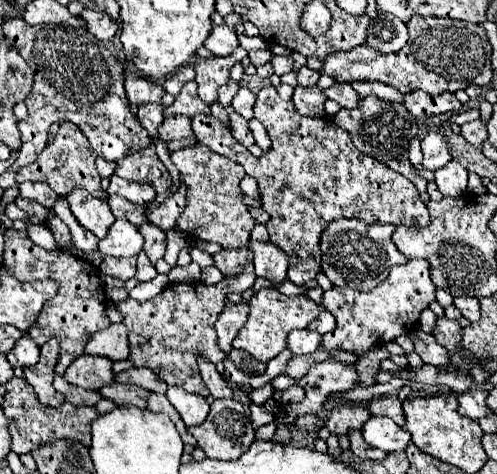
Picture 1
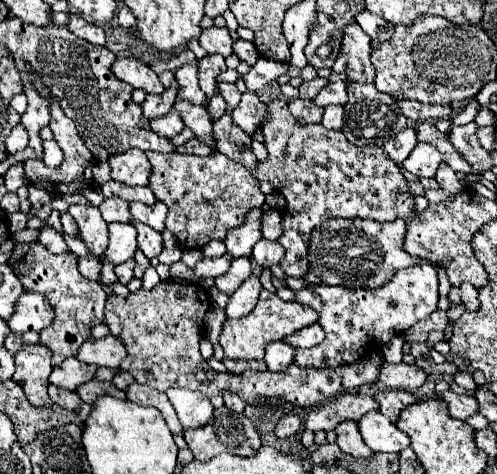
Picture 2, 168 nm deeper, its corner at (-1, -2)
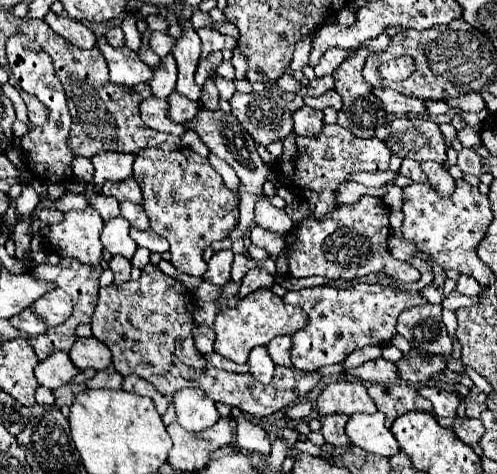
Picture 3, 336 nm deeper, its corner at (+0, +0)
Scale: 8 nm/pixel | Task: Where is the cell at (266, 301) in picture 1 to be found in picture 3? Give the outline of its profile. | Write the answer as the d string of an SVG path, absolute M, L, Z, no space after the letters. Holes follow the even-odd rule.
M257 289L249 293L239 307L227 309L223 313L217 313L213 329L217 333L215 341L215 353L219 353L225 359L231 359L235 363L245 363L249 357L249 351L259 345L267 345L273 337L279 335L293 335L299 329L303 329L307 323L307 313L299 307L285 305L281 297L271 293L271 289Z

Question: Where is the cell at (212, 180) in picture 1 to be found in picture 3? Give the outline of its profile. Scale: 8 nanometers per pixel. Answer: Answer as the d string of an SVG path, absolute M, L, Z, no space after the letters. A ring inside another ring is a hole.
M143 149L137 153L133 163L133 179L141 185L143 191L143 209L147 213L149 225L161 237L171 243L171 265L187 275L201 277L207 265L201 265L201 253L213 241L225 239L231 229L235 229L239 219L239 195L229 191L221 179L221 175L211 167L207 157L191 149L175 149L175 151L161 151L161 149Z

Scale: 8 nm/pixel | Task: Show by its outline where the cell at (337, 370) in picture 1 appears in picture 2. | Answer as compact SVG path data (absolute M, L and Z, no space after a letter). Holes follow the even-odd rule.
M420 261L404 271L398 271L388 283L378 289L346 289L330 285L314 285L310 289L296 291L296 301L310 305L320 315L320 325L326 331L326 339L312 347L296 351L296 363L308 367L342 367L356 363L380 349L394 335L402 335L414 323L428 319L436 311L438 303L438 273L432 263Z

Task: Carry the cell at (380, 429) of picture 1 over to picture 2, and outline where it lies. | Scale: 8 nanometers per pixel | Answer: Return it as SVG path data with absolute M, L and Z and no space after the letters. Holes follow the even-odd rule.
M370 411L370 415L364 415L358 423L364 443L372 451L384 451L384 453L400 453L410 445L410 439L404 431L400 431L386 415L380 411Z

